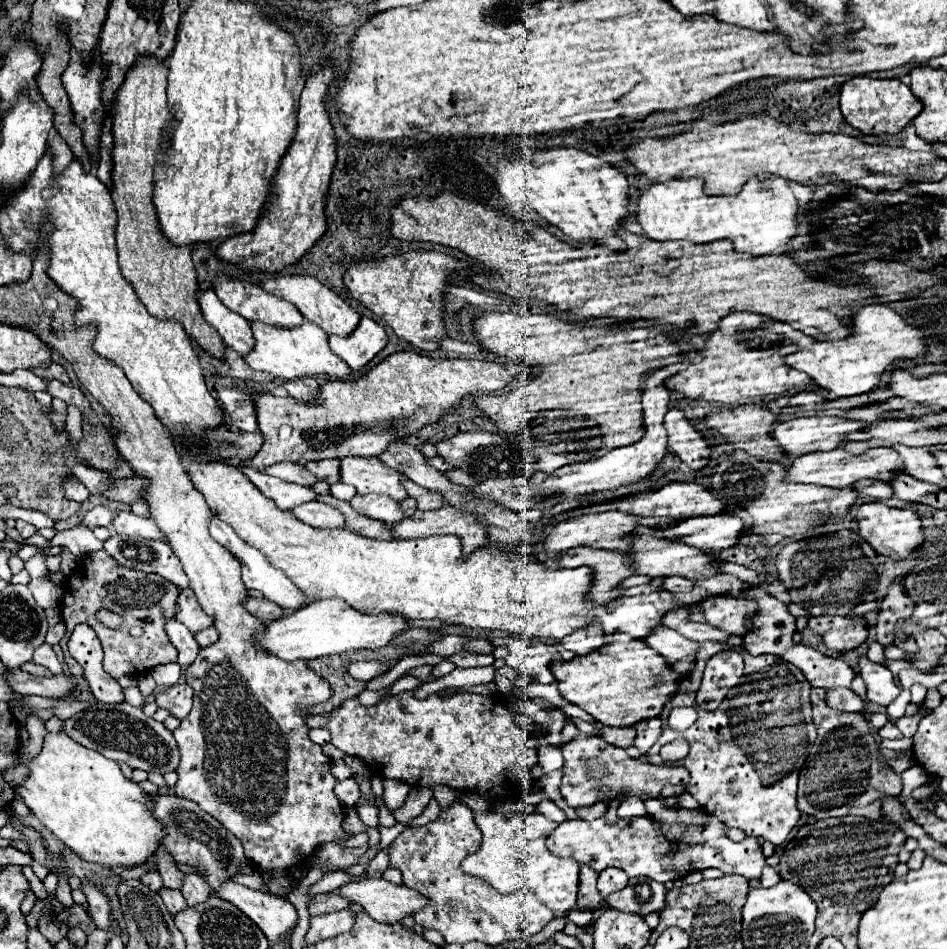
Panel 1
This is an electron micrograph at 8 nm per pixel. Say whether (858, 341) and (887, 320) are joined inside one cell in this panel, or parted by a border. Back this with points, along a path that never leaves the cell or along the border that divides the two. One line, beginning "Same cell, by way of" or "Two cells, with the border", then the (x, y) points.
Same cell, by way of (866, 337)

